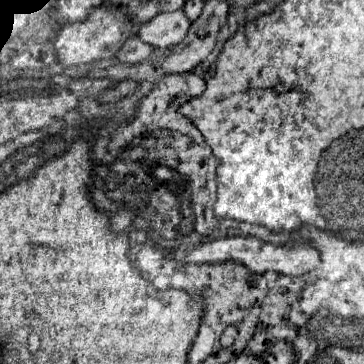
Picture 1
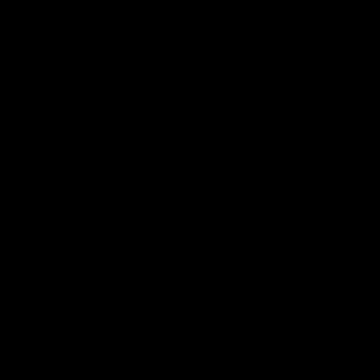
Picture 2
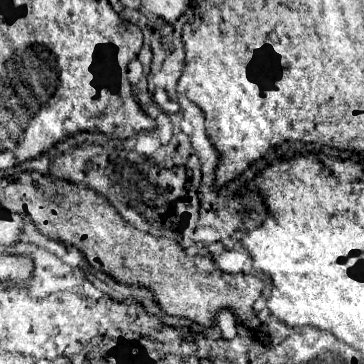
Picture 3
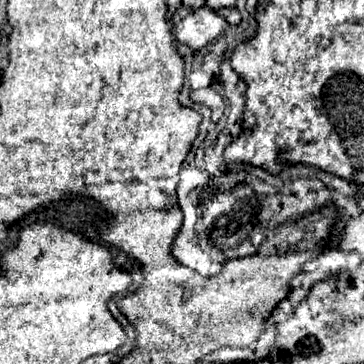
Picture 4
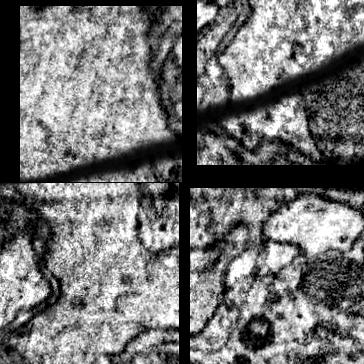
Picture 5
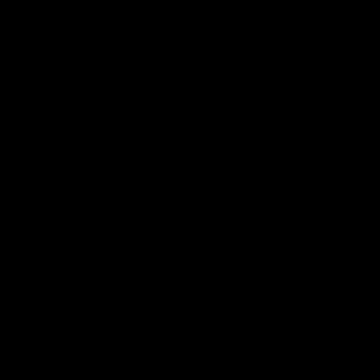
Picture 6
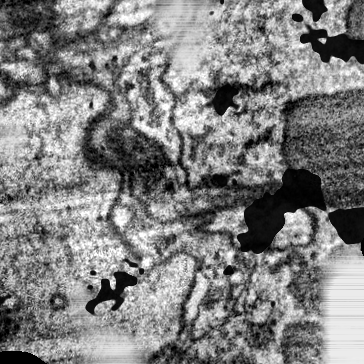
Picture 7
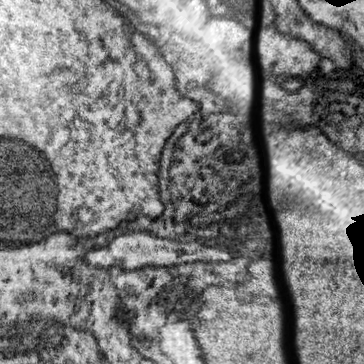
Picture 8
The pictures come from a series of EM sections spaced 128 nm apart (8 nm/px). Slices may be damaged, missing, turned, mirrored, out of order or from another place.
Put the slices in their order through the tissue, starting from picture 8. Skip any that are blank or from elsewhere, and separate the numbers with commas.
8, 1, 7, 5, 4, 3

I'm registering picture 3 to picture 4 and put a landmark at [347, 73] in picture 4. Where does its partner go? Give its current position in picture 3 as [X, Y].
[30, 65]

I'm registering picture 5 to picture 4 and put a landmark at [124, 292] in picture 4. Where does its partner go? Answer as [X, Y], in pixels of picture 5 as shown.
[63, 249]

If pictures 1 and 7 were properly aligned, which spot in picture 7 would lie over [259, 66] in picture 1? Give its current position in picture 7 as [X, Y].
[226, 44]

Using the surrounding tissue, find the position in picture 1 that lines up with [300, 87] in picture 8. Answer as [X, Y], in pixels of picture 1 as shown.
[54, 80]

